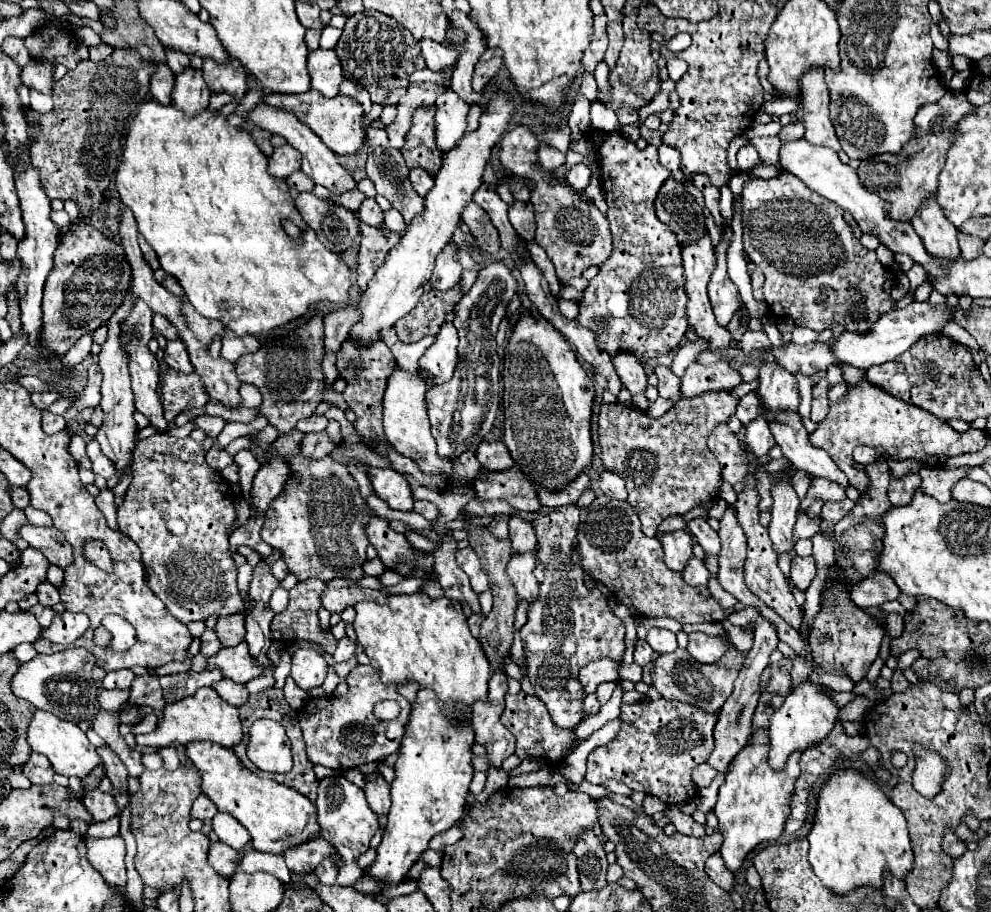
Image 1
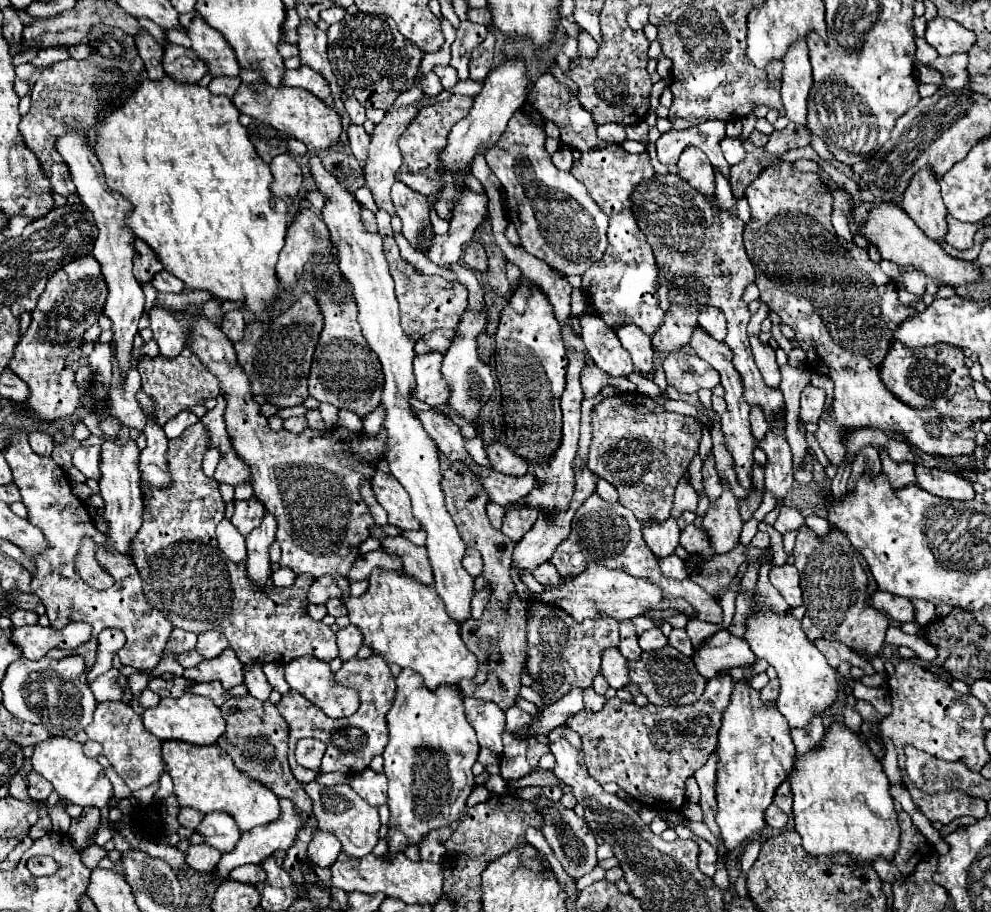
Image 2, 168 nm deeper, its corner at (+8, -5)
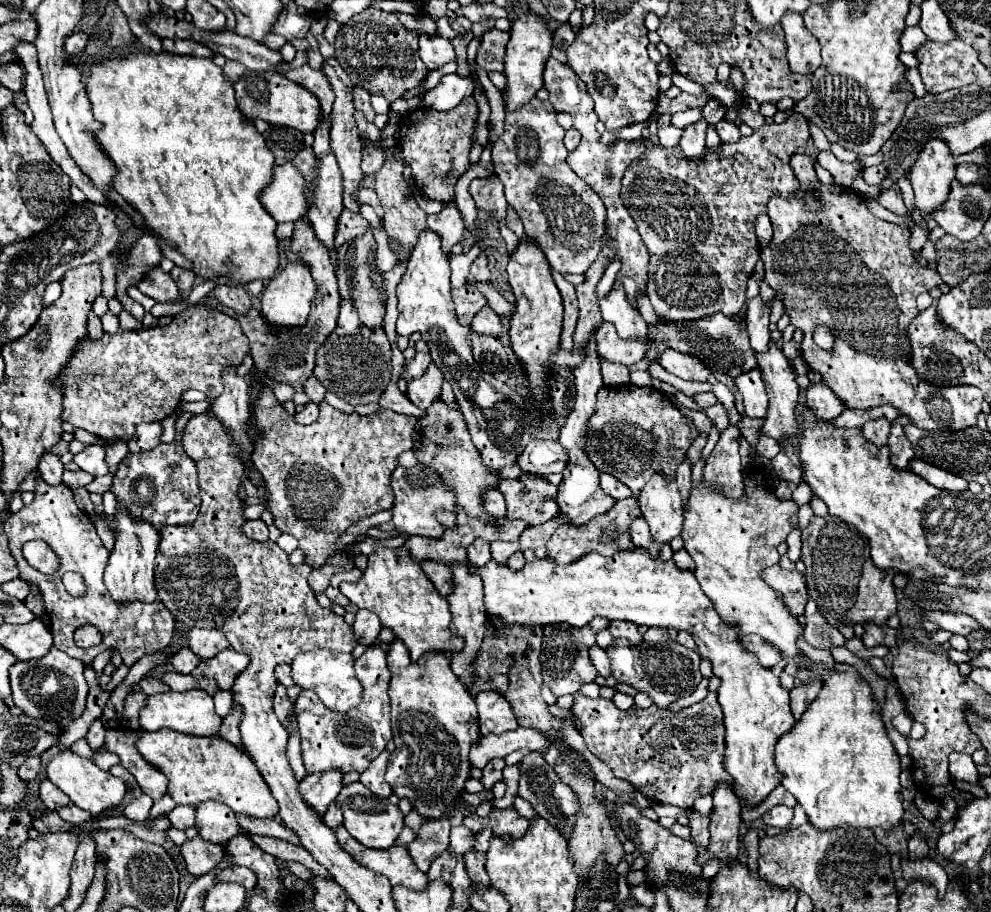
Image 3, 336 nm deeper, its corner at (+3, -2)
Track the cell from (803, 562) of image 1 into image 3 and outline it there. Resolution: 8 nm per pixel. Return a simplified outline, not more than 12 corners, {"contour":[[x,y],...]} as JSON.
{"contour":[[780,565],[764,569],[762,579],[802,615],[808,591],[800,571]]}

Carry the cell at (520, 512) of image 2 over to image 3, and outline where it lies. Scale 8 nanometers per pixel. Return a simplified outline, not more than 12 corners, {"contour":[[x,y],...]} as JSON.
{"contour":[[502,479],[508,519],[540,525],[558,515],[556,485]]}

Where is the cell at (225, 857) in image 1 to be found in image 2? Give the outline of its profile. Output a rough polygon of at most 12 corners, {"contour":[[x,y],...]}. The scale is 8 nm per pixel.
{"contour":[[191,844],[185,864],[201,874],[209,874],[221,852],[209,844]]}

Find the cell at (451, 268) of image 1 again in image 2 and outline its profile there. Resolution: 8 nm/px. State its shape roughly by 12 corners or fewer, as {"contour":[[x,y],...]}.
{"contour":[[463,188],[449,232],[435,236],[429,260],[459,262],[487,216],[487,194]]}

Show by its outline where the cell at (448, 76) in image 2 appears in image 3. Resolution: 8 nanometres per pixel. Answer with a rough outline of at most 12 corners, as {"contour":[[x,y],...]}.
{"contour":[[444,75],[424,95],[424,107],[454,109],[472,95],[474,81]]}

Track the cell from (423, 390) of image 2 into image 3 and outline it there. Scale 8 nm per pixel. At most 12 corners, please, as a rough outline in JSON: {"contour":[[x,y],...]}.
{"contour":[[430,363],[422,377],[408,383],[406,395],[428,409],[440,399],[442,371]]}

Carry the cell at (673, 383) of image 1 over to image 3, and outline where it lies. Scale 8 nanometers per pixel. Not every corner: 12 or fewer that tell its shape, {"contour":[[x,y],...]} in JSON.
{"contour":[[620,287],[600,301],[604,321],[622,339],[646,339],[646,321]]}

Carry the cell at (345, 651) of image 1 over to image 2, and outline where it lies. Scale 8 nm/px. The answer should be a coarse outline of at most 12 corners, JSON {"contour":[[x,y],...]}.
{"contour":[[357,626],[337,632],[339,658],[353,658],[363,644]]}

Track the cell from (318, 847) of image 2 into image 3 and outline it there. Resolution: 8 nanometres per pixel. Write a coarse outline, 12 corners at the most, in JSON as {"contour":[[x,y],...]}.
{"contour":[[332,803],[322,819],[336,831],[342,827],[342,811]]}

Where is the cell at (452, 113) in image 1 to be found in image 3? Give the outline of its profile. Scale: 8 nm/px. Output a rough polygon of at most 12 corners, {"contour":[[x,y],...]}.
{"contour":[[420,35],[420,59],[428,71],[454,61],[454,47],[438,35]]}

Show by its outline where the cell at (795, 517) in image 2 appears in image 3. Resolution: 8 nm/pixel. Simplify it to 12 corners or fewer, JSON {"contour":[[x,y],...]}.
{"contour":[[744,471],[746,495],[704,481],[684,549],[722,621],[802,669],[804,625],[760,577],[799,508]]}

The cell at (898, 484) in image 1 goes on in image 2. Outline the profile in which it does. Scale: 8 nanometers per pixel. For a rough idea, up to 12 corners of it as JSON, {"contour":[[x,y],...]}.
{"contour":[[881,452],[883,472],[891,486],[903,488],[915,482],[911,462],[893,462]]}

